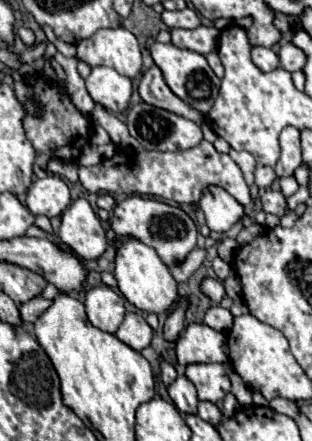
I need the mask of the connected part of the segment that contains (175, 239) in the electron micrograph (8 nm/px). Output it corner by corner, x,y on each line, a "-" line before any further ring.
128,196
126,200
122,200
112,212
110,226
118,236
134,236
144,244
152,246
166,266
180,264
186,254
196,246
198,238
196,224
186,212
182,212
178,206
170,206
166,202
144,196

